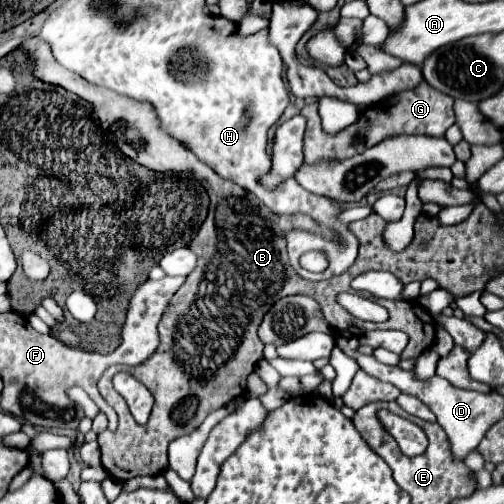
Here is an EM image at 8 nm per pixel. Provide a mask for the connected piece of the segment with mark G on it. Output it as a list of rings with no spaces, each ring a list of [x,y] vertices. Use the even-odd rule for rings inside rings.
[[[423,81],[413,89],[395,93],[379,103],[373,103],[365,107],[359,113],[359,119],[337,131],[337,133],[325,133],[317,115],[317,105],[305,105],[301,109],[301,115],[307,119],[305,127],[305,163],[321,163],[321,161],[343,161],[351,159],[365,149],[377,145],[379,141],[391,137],[391,135],[433,135],[443,137],[445,129],[455,123],[453,113],[453,99],[439,93],[437,89],[429,89],[429,85]]]

